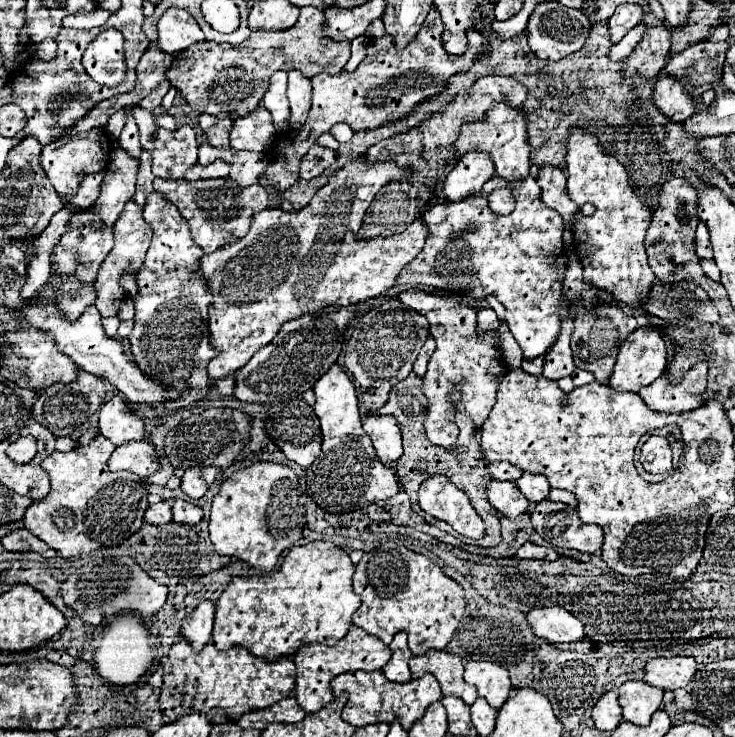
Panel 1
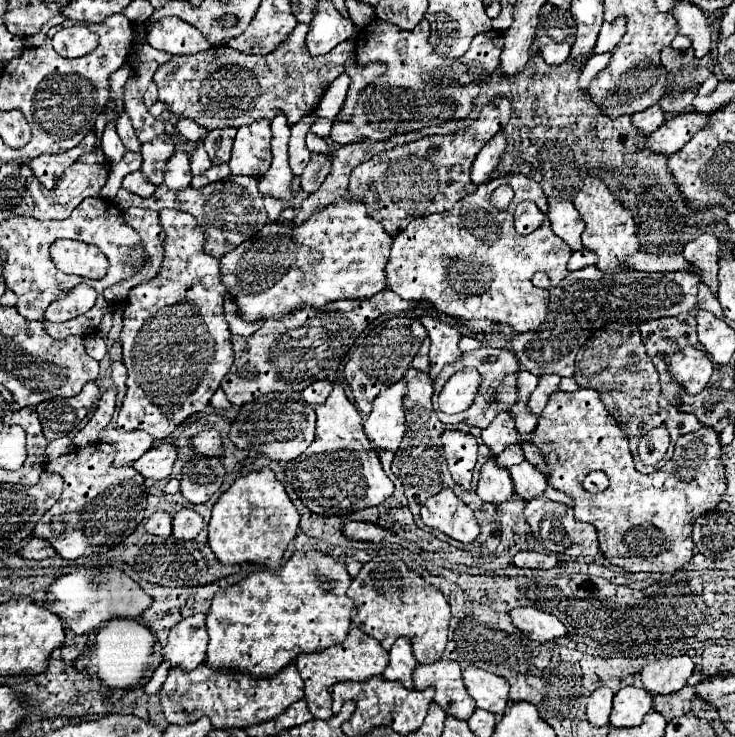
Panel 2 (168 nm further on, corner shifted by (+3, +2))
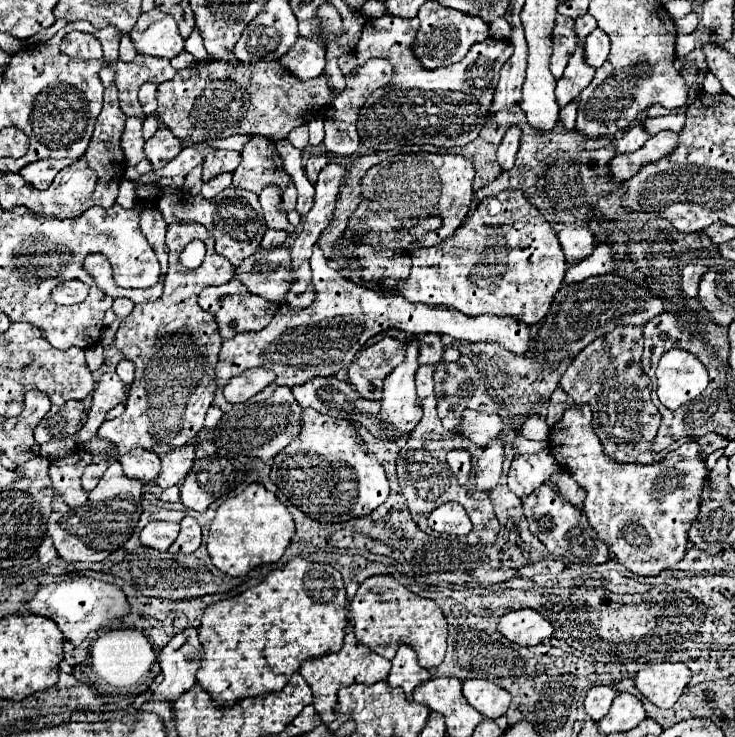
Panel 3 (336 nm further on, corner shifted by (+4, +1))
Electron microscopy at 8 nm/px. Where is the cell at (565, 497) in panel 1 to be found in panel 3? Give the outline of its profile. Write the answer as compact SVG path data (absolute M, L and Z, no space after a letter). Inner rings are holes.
M557 472L557 474L551 476L551 480L557 484L557 492L559 492L565 500L569 500L569 502L575 504L575 506L581 506L581 504L583 504L583 500L585 500L585 490L573 480L571 474L567 474L567 472Z

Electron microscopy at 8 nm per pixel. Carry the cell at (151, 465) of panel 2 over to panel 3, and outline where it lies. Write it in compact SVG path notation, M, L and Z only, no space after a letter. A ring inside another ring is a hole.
M185 444L183 448L177 448L175 452L165 454L161 458L163 472L159 474L159 480L155 480L155 484L161 488L169 488L169 486L179 484L191 472L193 462L197 460L195 450L197 448L193 444Z

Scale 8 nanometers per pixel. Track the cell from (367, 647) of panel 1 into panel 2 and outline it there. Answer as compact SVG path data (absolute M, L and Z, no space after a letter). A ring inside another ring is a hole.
M350 627L350 633L344 643L332 645L324 651L316 653L300 653L296 657L296 667L304 681L304 701L308 703L310 713L316 719L330 719L332 717L332 697L330 687L340 681L366 681L374 675L380 675L388 667L388 651L370 635L364 635L358 627Z

